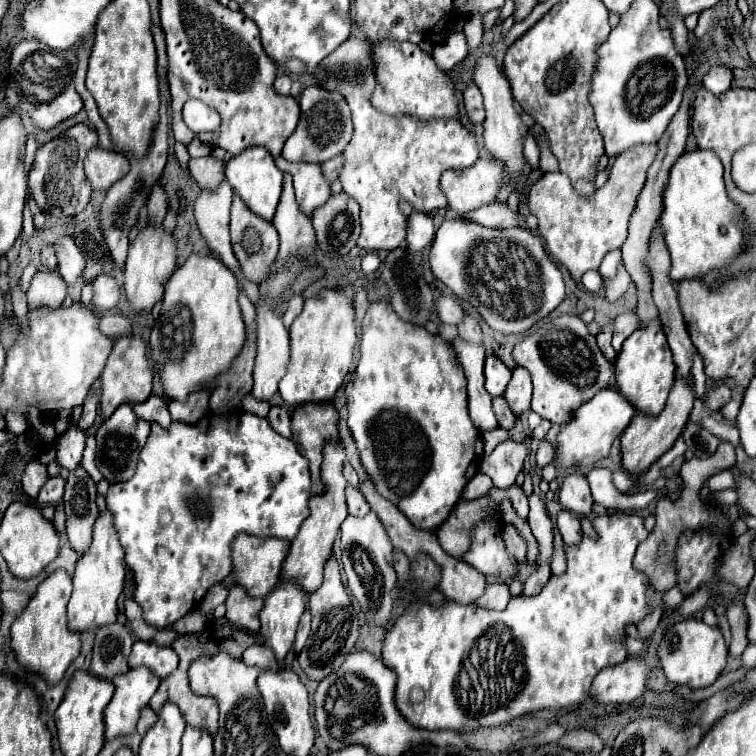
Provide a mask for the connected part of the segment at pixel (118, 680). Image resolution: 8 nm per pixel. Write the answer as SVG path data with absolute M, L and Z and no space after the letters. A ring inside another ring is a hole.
M132 668L126 674L114 676L112 684L116 686L116 692L104 710L106 740L136 732L140 710L148 706L150 698L158 690L160 678L156 674L150 674L150 670Z

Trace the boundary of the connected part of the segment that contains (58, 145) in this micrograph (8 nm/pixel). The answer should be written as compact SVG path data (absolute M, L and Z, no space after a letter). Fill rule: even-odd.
M76 124L68 128L64 134L60 134L58 138L38 148L28 186L36 204L44 212L62 218L62 216L72 216L76 212L82 212L86 208L86 204L90 202L92 188L84 176L84 158L88 150L94 148L96 144L98 144L96 130L90 128L88 124Z

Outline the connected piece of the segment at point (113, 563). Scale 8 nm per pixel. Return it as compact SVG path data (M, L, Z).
M102 512L98 516L98 522L94 524L94 536L88 552L76 562L74 592L68 602L68 628L74 632L96 632L98 628L116 622L118 596L124 588L124 574L124 550L118 542L112 514Z

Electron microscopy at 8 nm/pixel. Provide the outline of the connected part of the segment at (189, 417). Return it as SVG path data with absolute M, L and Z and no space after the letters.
M198 390L194 394L190 394L188 402L178 402L172 400L168 404L170 416L174 422L186 422L186 424L196 424L206 412L208 412L208 402L210 402L210 390Z

